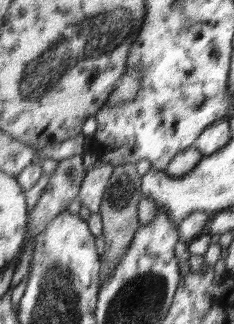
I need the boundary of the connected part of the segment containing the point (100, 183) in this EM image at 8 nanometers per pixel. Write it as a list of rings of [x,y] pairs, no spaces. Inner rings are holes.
[[[97,160],[88,168],[79,198],[81,198],[83,206],[88,208],[91,213],[97,213],[100,209],[105,189],[114,170],[115,167],[111,167],[109,162],[101,160]]]

